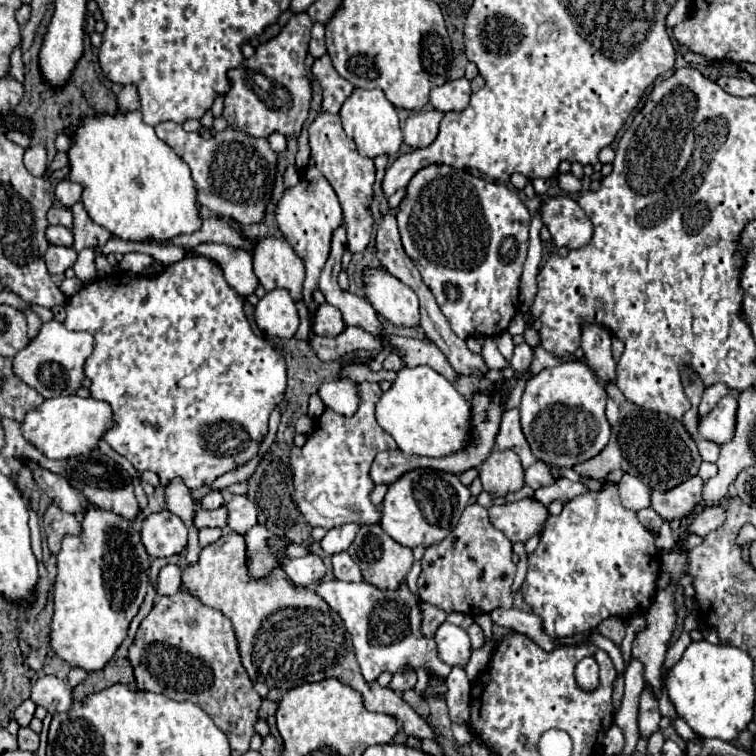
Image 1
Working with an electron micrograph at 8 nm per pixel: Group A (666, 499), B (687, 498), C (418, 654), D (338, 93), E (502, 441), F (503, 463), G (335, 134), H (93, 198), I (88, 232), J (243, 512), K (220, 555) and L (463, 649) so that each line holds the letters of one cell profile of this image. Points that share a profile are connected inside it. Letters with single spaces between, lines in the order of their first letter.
A B
C
D
E
F
G
H
I
J
K
L

